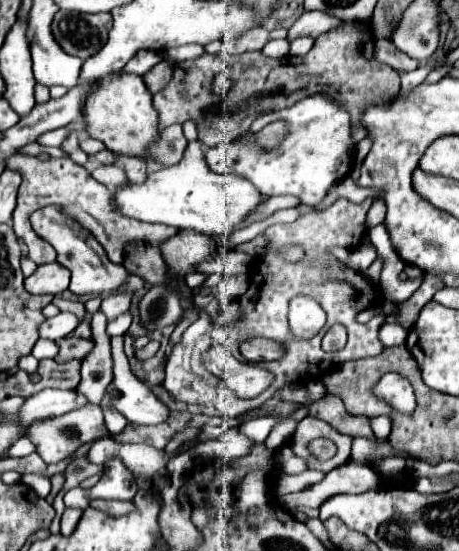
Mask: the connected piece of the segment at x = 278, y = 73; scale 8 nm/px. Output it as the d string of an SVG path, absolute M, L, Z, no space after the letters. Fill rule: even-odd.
M345 22L339 28L325 32L323 36L317 36L311 51L300 57L300 60L293 56L273 60L263 56L261 52L243 52L225 58L205 52L199 58L179 62L175 64L173 80L159 94L153 96L153 104L161 118L159 128L167 128L171 124L183 124L185 120L195 120L199 128L199 140L205 142L207 148L211 148L221 142L233 142L235 136L249 130L251 122L259 114L281 110L315 92L325 92L335 100L339 100L341 104L345 104L345 108L351 112L353 140L359 142L367 136L367 128L363 128L361 122L363 110L371 106L385 106L391 104L391 100L395 100L399 92L399 72L393 70L391 66L381 64L375 58L375 38L367 24ZM219 72L227 72L231 76L233 90L229 90L227 96L213 96L211 92L211 80ZM179 90L193 90L193 92L181 94ZM197 90L209 90L209 92L197 94ZM217 102L223 102L229 108L221 108L219 112L209 112L209 108L213 108L213 104Z

